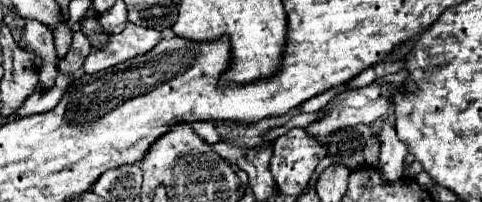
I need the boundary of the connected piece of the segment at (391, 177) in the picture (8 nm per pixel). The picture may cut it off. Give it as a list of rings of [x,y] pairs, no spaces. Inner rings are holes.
[[[385,125],[379,131],[379,141],[381,141],[381,175],[387,183],[395,183],[403,177],[403,159],[407,155],[407,147],[399,143],[395,129],[391,125]]]

